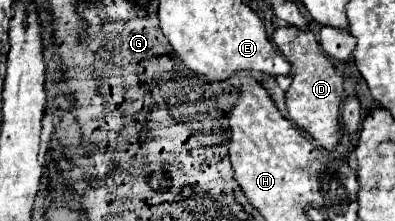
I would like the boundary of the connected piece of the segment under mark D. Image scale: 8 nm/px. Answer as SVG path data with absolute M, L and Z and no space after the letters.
M294 26L278 28L272 36L278 50L286 56L286 60L292 66L292 86L286 92L286 106L290 112L290 118L308 132L322 148L334 150L340 142L342 130L340 130L340 104L344 98L342 78L336 74L336 68L328 56L320 50L318 40L310 30L302 32Z

